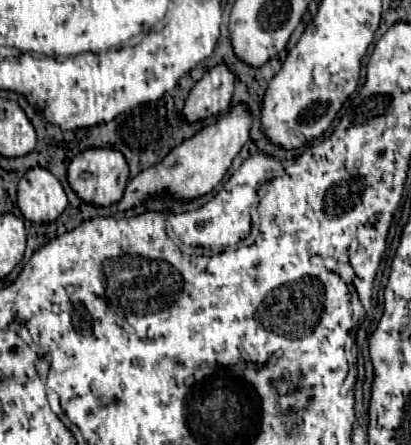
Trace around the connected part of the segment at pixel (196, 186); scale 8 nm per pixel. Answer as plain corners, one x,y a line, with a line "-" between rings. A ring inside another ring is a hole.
242,102
234,104
226,114
218,116
214,124
204,126
192,138
188,138
180,146
176,146
158,166
144,170
142,174
138,174
138,178
132,178
126,186
122,200
118,202
118,210
124,212
124,210
144,202
150,194
158,194
164,190
170,190
176,198
182,198
182,200
192,200
192,198
208,194
214,186
218,186
218,182
228,172
234,156
248,142
250,128
252,128
252,114
250,114
248,106

